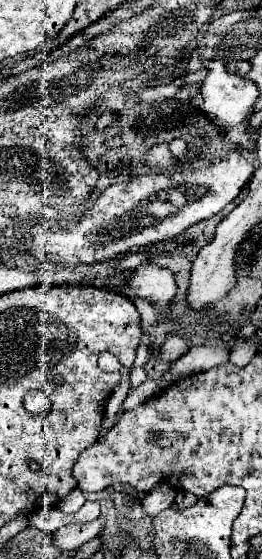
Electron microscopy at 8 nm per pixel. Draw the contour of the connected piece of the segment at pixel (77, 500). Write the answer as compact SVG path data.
M76 488L76 490L72 490L72 492L58 504L58 508L60 508L62 512L78 512L78 510L84 506L84 502L86 502L84 494Z

